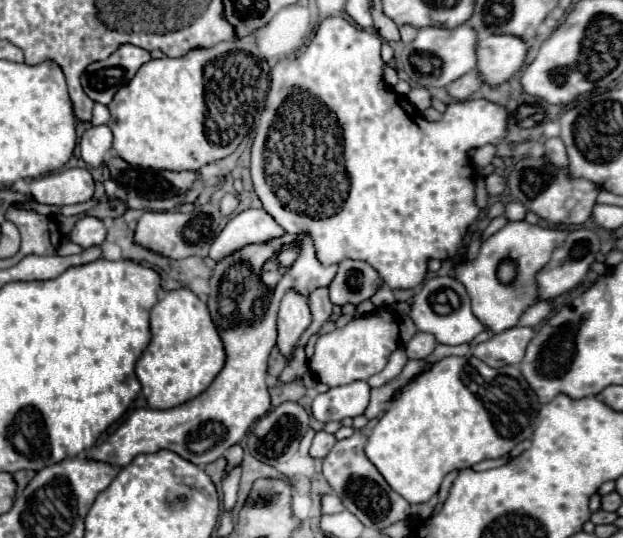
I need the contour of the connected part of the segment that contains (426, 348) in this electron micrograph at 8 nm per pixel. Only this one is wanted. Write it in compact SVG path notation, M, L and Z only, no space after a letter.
M416 333L410 343L406 345L406 355L408 359L422 359L430 355L436 347L436 339L432 333Z

